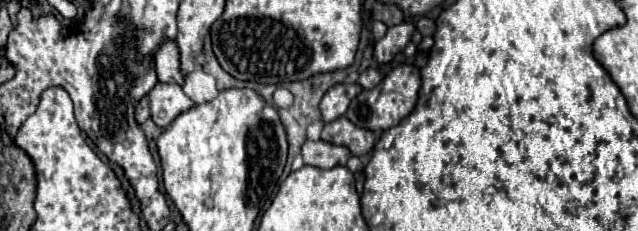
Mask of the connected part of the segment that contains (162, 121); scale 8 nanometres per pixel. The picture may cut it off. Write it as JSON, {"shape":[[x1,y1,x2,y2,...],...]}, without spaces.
{"shape":[[157,83,149,91,149,107,151,107,151,119,159,127,167,127,177,115,191,109,195,103,183,93,181,85,169,85,169,83]]}

